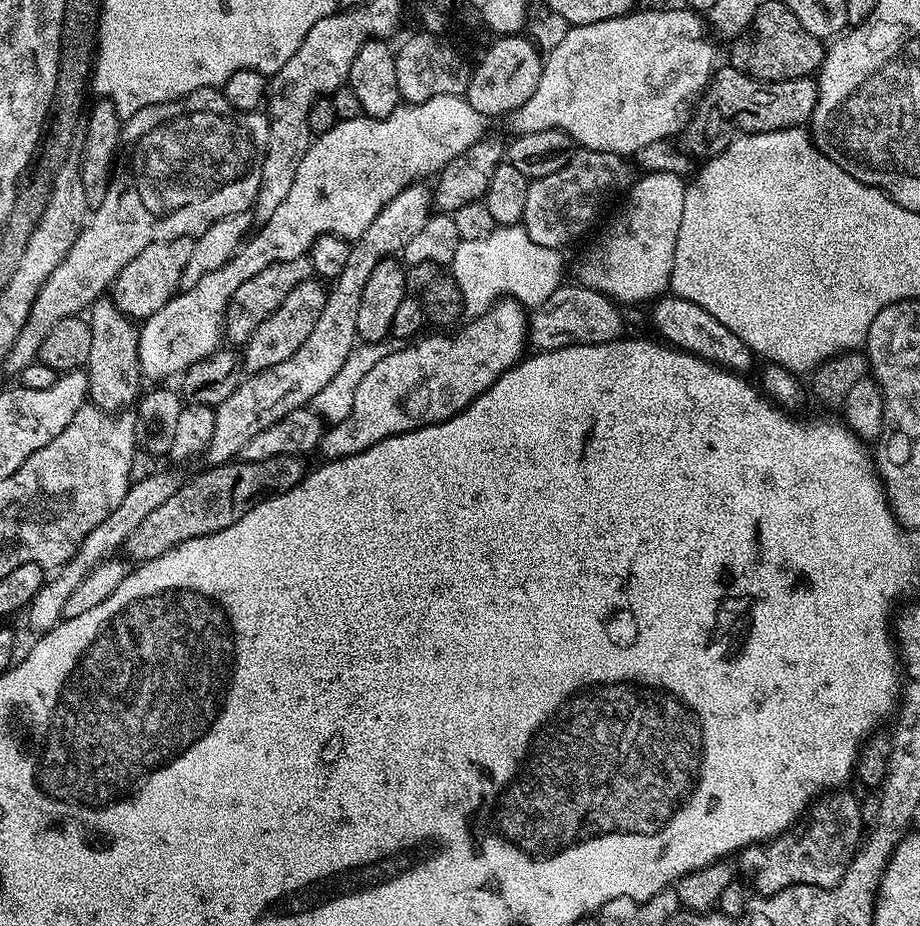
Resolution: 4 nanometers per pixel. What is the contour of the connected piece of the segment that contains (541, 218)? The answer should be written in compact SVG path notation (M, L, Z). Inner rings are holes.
M580 148L573 151L570 162L554 174L537 176L526 190L526 210L522 227L524 233L538 246L564 250L571 240L576 240L596 220L607 200L623 193L633 183L632 168L625 157L606 154L602 150Z

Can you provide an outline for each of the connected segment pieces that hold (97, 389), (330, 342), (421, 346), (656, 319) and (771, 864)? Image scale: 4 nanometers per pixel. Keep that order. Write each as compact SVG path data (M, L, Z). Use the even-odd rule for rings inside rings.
M101 298L90 309L90 358L88 359L88 400L102 412L123 413L135 405L142 396L136 383L142 380L138 344L140 334L137 325L123 316L110 298Z
M417 182L406 186L366 226L366 230L358 239L351 241L350 262L346 262L342 274L331 281L327 289L325 306L318 322L314 325L309 338L294 354L284 362L261 372L245 375L237 388L224 402L214 408L214 436L210 438L210 446L206 453L209 465L227 464L239 457L242 446L254 438L254 434L262 434L266 426L274 426L278 418L286 418L290 410L298 410L311 405L312 400L342 370L342 362L350 358L353 348L358 343L356 327L358 326L358 306L362 303L362 289L370 278L374 266L380 260L386 260L403 253L406 242L415 238L426 226L430 213L434 208L434 192L427 183Z
M505 298L496 301L486 314L469 319L468 325L465 323L456 330L461 332L436 334L440 336L428 336L397 347L382 362L366 370L366 378L354 390L352 413L347 420L335 421L321 436L319 455L324 455L325 461L341 460L388 436L457 416L502 373L520 363L526 352L524 343L527 345L530 340L529 321L525 305L515 298Z
M664 294L651 307L650 324L652 320L653 326L656 327L655 335L671 347L691 352L693 356L737 374L743 373L743 368L751 366L754 353L744 341L744 337L734 334L727 326L722 326L722 322L718 322L714 314L706 314L702 306L675 294Z
M832 790L809 807L806 819L799 826L762 844L741 848L738 853L738 872L741 877L744 875L743 883L761 897L773 896L778 894L778 890L799 884L833 888L842 882L842 874L846 874L865 832L864 812L859 802L848 790Z

